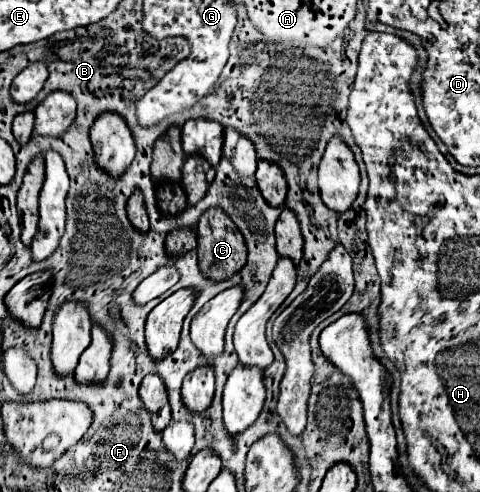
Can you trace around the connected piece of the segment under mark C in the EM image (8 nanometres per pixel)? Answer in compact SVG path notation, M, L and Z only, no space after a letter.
M207 208L201 214L197 222L197 252L199 252L201 272L213 280L231 278L247 262L247 246L245 246L243 234L221 208Z

